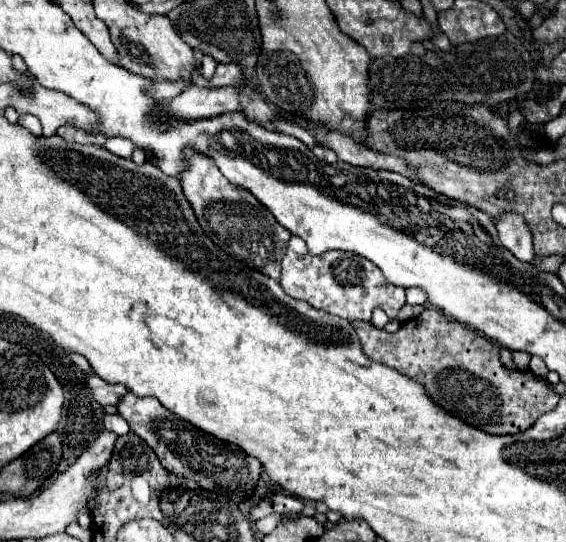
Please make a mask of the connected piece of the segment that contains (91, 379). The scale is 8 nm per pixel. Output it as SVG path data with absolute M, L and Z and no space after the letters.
M84 373L86 377L86 385L90 387L92 391L92 397L102 405L116 405L116 401L128 391L124 385L112 385L112 383L106 383L104 379L100 379L98 375L94 373Z

